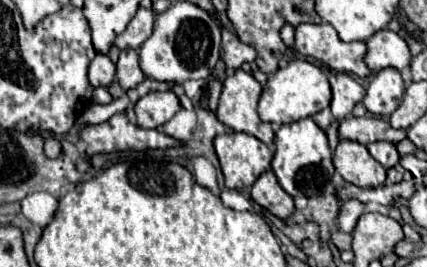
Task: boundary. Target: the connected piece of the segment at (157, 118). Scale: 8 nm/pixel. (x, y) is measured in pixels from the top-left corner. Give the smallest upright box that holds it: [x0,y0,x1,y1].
[134,90,180,128]

